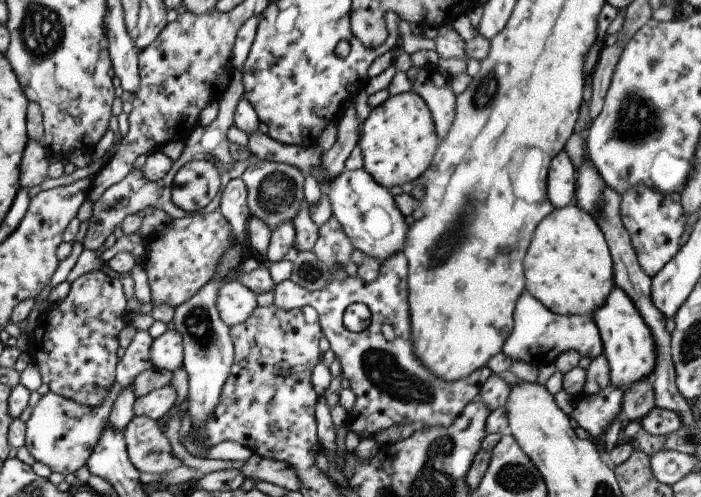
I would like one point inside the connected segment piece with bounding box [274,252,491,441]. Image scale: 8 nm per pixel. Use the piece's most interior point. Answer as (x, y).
(392, 387)

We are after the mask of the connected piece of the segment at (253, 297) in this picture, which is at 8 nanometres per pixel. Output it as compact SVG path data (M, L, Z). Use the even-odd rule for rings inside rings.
M228 280L220 286L216 308L222 322L228 327L242 324L252 316L257 305L257 295L238 281Z

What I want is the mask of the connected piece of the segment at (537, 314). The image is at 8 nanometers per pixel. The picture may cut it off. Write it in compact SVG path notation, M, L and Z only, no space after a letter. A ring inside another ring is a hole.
M524 291L518 298L513 315L513 330L502 348L508 358L536 366L553 364L562 352L576 350L580 357L594 360L603 354L603 344L594 319L590 314L558 315L545 308L532 294Z

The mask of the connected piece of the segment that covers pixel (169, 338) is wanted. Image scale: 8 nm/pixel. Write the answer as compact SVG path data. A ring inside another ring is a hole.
M168 330L154 339L150 348L150 364L154 368L175 372L183 368L183 361L183 340L180 332Z

